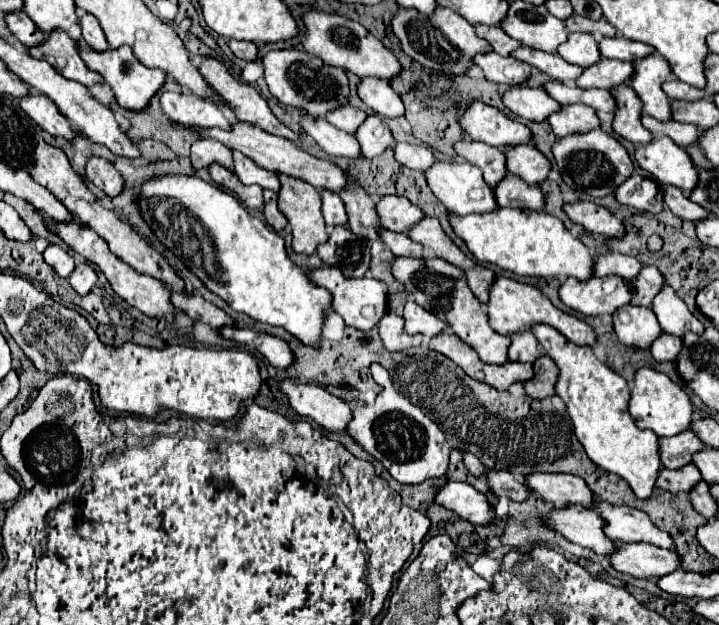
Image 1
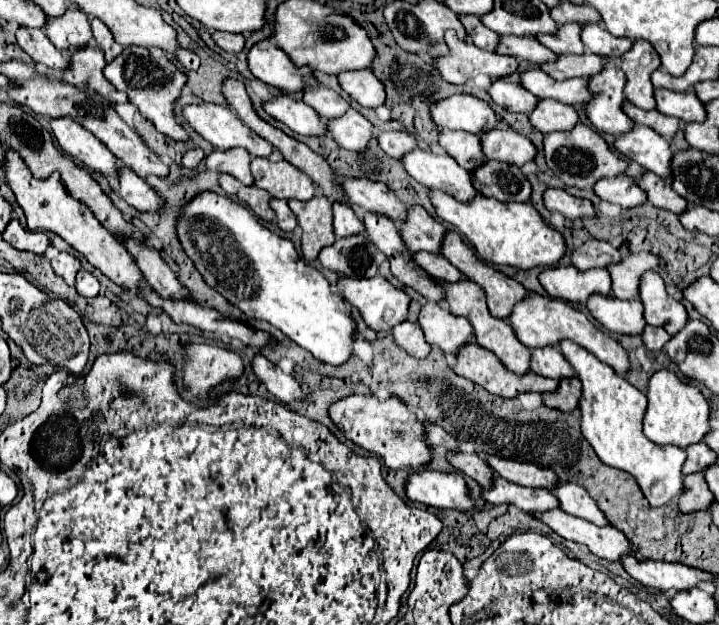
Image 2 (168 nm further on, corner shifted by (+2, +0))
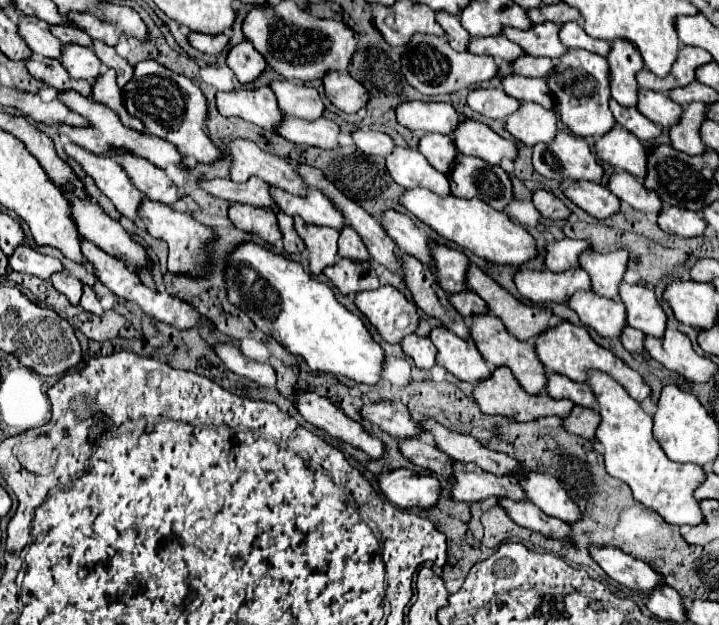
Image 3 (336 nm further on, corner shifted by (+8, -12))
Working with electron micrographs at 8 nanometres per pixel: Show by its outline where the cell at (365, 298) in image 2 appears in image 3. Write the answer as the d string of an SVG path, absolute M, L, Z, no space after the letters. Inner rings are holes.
M393 286L359 292L355 296L355 306L389 344L399 344L407 334L415 332L419 322L415 304Z

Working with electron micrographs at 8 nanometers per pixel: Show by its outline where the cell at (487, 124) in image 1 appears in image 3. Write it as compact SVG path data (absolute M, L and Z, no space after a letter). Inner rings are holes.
M405 102L397 108L397 122L417 134L453 134L461 120L465 118L445 102Z

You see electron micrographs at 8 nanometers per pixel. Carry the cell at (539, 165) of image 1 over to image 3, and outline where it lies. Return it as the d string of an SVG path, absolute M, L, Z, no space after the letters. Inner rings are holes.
M465 120L453 132L455 146L465 156L477 156L487 164L499 164L503 158L517 160L519 150L513 142L495 134L489 126L477 120Z

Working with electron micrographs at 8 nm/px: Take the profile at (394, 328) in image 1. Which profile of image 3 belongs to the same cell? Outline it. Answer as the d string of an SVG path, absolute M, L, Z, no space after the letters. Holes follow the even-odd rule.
M409 334L403 338L401 348L405 356L409 356L417 368L431 368L435 364L435 346L431 344L429 338L421 338L417 334Z

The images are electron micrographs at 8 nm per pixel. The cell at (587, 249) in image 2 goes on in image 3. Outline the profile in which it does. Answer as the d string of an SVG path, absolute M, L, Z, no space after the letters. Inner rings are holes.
M563 238L559 242L551 242L547 244L547 258L545 258L545 266L551 272L565 272L565 270L573 270L579 266L579 256L581 252L587 252L591 248L591 244L587 240L571 240L571 238Z

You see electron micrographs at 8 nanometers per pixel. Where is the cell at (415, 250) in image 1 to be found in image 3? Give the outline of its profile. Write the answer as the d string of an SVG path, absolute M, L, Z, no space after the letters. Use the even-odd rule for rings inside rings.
M453 292L449 294L449 302L455 306L455 310L461 316L473 316L473 314L485 314L487 306L475 292Z

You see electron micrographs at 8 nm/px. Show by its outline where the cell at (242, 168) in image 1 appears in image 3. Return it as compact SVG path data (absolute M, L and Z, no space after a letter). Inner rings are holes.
M269 186L273 202L279 210L283 210L289 216L301 216L307 224L317 224L317 226L331 226L331 228L343 228L345 220L343 214L329 202L329 198L315 190L307 188L305 196L293 196L289 192L281 192L279 188Z

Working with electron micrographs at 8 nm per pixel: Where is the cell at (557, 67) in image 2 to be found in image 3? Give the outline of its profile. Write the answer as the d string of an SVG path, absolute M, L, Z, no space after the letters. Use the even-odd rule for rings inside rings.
M521 56L521 60L515 60L515 74L529 76L529 78L547 78L553 70L551 58L535 58L535 56Z

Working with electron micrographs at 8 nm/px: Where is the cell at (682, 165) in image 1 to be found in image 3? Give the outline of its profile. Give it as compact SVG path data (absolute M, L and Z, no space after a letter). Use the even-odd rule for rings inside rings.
M617 124L595 142L595 152L603 162L625 170L643 182L647 172L647 150L633 134L629 134L629 130Z

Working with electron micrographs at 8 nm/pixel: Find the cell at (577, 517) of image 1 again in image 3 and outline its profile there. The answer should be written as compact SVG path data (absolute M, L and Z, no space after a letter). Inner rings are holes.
M453 464L453 480L451 480L451 496L455 500L473 504L487 500L491 496L495 498L509 498L515 502L527 500L521 484L515 484L515 480L507 476L493 476L477 468L475 464Z

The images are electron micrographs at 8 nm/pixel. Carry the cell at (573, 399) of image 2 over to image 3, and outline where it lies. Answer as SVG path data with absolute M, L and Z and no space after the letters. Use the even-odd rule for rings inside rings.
M575 406L571 410L569 416L561 418L563 420L563 428L571 434L583 436L583 438L595 438L595 428L599 422L599 414L593 408L585 408L585 406Z

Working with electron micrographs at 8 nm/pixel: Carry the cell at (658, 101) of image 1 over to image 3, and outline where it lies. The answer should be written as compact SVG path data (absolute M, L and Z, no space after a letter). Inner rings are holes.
M615 40L607 56L611 68L611 96L625 108L637 106L637 72L643 68L641 54L629 40Z

